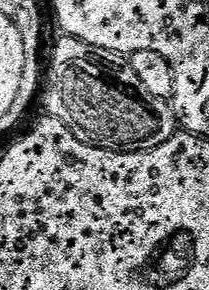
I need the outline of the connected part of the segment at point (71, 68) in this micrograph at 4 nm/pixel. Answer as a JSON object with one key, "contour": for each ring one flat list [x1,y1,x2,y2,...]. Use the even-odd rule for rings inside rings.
{"contour":[[60,36,46,62,42,102,47,117,62,120,82,144,114,152,142,152,166,144,178,132,176,113,165,99,150,96,121,55]]}

